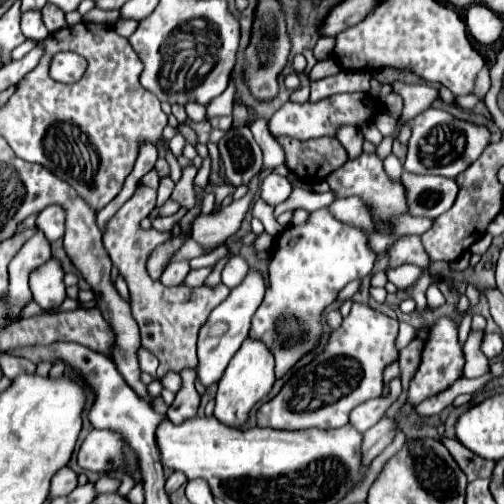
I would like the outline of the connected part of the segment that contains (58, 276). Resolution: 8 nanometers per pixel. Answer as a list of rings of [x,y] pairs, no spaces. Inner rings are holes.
[[[50,258],[30,274],[32,300],[42,306],[42,310],[58,308],[66,298],[66,286],[62,282],[64,270],[56,258]]]

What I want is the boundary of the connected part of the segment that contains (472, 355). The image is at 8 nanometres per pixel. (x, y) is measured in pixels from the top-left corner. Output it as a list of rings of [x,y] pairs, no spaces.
[[[472,332],[464,344],[464,358],[466,358],[464,376],[466,378],[478,378],[478,376],[490,372],[488,358],[480,350],[482,336],[484,336],[484,332]]]

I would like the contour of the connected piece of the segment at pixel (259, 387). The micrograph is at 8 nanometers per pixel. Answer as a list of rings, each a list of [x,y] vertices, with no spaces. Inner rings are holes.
[[[246,338],[242,342],[242,348],[234,354],[230,364],[226,366],[222,380],[218,382],[214,416],[220,422],[224,422],[232,428],[242,426],[246,422],[248,412],[252,410],[252,406],[270,392],[274,380],[276,380],[276,376],[274,376],[274,356],[272,356],[272,352],[268,350],[268,346],[264,342]]]

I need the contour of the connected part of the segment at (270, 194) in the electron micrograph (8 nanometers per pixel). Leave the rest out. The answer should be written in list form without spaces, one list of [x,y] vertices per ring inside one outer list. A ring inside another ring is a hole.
[[[276,172],[268,174],[264,180],[262,180],[262,186],[260,186],[260,198],[272,206],[284,202],[292,192],[292,184],[288,182],[286,176],[280,176]]]

